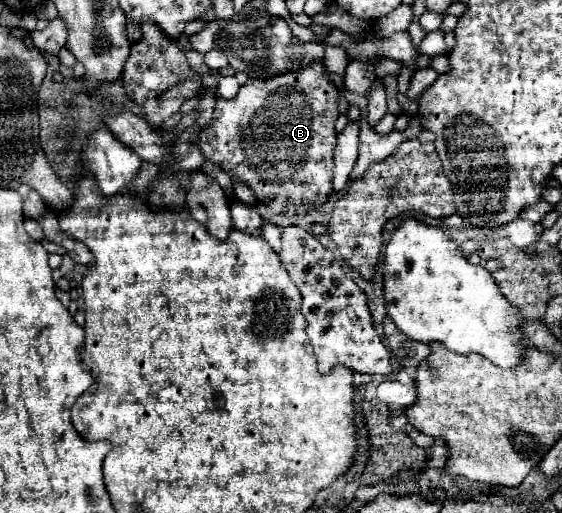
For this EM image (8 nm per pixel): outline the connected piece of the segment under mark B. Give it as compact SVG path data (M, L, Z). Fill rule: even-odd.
M314 62L308 70L300 70L300 74L284 74L284 78L264 82L248 80L232 100L218 98L210 126L198 136L200 152L204 160L220 166L226 174L246 184L260 202L270 206L272 214L304 214L308 206L322 206L332 194L332 158L336 146L334 124L340 116L338 96L338 88L328 80L328 70L322 62Z

